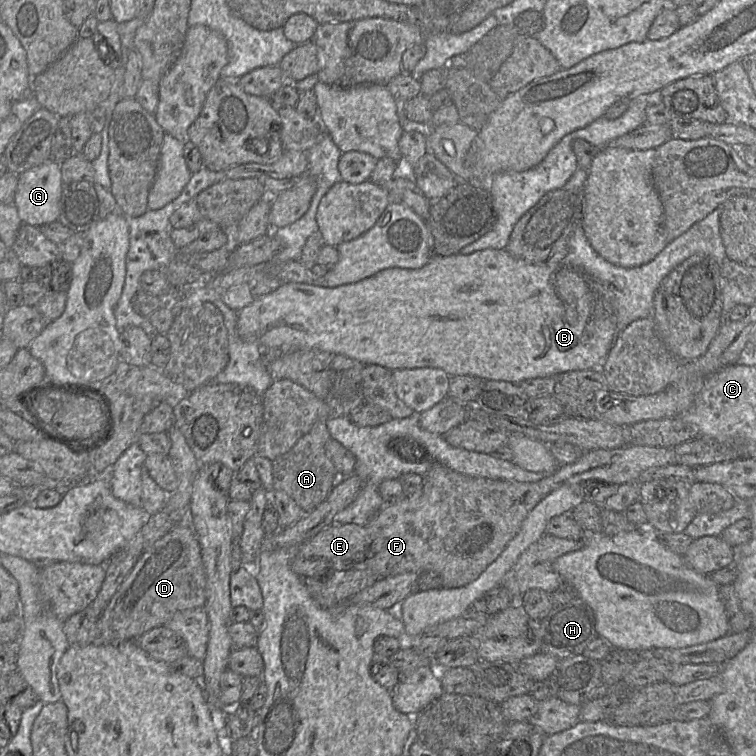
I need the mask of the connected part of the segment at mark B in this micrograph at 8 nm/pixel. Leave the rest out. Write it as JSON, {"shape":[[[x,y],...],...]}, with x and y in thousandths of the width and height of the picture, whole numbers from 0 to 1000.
{"shape":[[[642,329],[619,337],[604,335],[595,339],[571,339],[557,354],[512,354],[476,372],[444,380],[390,373],[376,374],[362,386],[336,394],[332,402],[313,413],[313,438],[317,447],[325,452],[340,454],[343,459],[370,462],[376,468],[414,460],[452,468],[481,483],[503,483],[517,491],[570,485],[587,489],[595,499],[620,496],[636,503],[669,504],[679,508],[696,501],[734,499],[753,491],[791,488],[819,443],[803,386],[791,370],[772,357],[747,348],[738,352],[697,348],[679,340],[669,329]]]}

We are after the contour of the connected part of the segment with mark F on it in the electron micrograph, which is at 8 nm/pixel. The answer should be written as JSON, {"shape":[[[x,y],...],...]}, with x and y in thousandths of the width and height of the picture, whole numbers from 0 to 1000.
{"shape":[[[828,589],[825,591],[813,594],[790,594],[774,597],[772,601],[759,612],[750,615],[741,615],[738,620],[729,628],[724,628],[721,632],[705,638],[693,639],[671,635],[655,635],[636,631],[623,631],[610,626],[606,626],[579,611],[570,611],[569,620],[558,630],[560,646],[557,653],[549,653],[546,656],[534,657],[524,665],[511,667],[508,672],[484,694],[487,702],[489,702],[489,721],[484,738],[476,745],[471,746],[464,753],[476,753],[489,755],[493,759],[504,765],[521,762],[537,757],[552,757],[573,754],[582,759],[585,763],[585,776],[587,778],[606,778],[620,772],[627,769],[649,745],[652,745],[659,735],[665,730],[671,720],[683,709],[687,704],[692,689],[701,679],[701,676],[726,652],[746,643],[767,643],[774,636],[791,636],[811,642],[823,642],[829,639],[841,639],[845,630],[854,622],[865,618],[876,618],[882,615],[894,614],[894,601],[890,593],[876,591],[858,591],[858,590],[841,590]]]}

